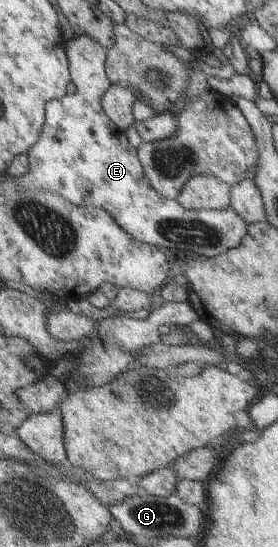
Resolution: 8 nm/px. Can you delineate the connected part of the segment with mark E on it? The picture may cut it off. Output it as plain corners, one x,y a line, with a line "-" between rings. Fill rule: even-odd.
88,34
72,38
65,46
77,91
59,100
52,100
47,105
47,120
41,138
28,151
30,171
17,178
16,183
22,188
37,192
57,193
80,207
106,210
135,240
166,249
182,250
189,257
215,258
238,247
248,231
248,225
238,217
234,208
190,211
178,200
171,200
159,194
150,183
145,175
145,167
142,165
138,149
129,143
125,133
120,132
102,105
104,94
113,84
107,69
110,50

